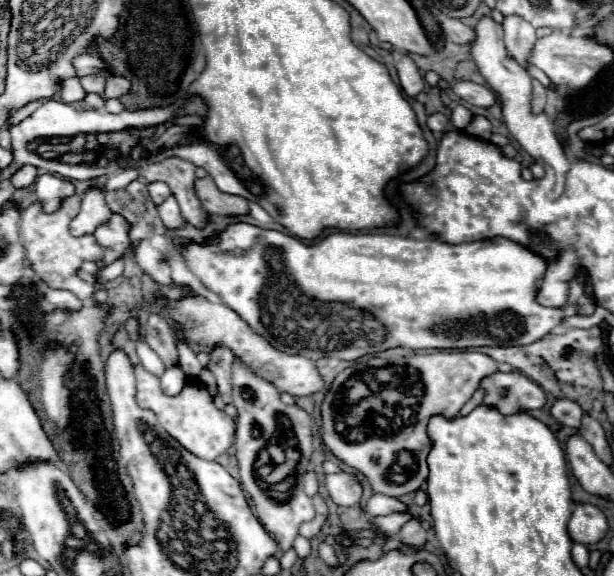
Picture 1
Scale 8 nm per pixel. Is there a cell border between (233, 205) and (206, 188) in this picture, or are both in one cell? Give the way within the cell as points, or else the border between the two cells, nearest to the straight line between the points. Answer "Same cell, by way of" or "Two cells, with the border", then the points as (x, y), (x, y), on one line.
Same cell, by way of (219, 203)

